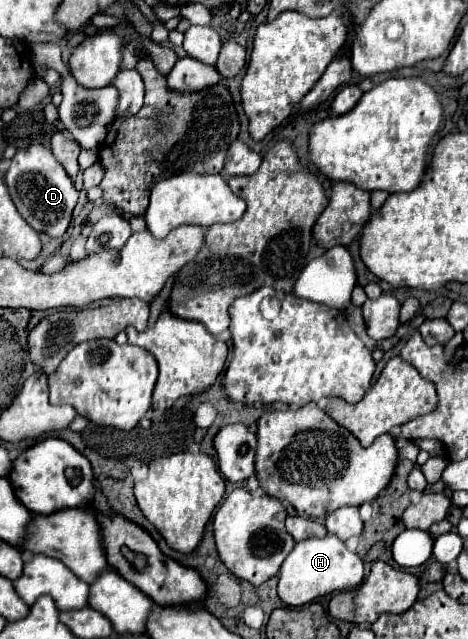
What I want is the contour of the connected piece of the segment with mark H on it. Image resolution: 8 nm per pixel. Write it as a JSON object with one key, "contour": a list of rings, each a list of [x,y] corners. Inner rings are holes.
{"contour":[[[327,534],[325,538],[309,538],[295,544],[291,554],[281,564],[277,592],[287,606],[303,606],[319,596],[355,588],[361,584],[361,580],[363,580],[361,558],[355,552],[347,550],[347,546],[333,534]]]}

